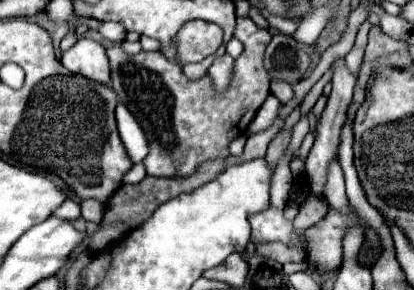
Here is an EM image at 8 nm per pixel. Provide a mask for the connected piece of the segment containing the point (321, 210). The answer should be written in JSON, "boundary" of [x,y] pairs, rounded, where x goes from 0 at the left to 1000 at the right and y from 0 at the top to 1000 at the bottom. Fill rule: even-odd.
{"boundary":[[[744,672],[744,686],[734,693],[734,707],[725,714],[725,734],[720,734],[720,741],[715,741],[715,755],[710,755],[715,803],[720,803],[720,810],[729,810],[744,783],[763,776],[763,769],[783,748],[787,721],[792,721],[792,714],[787,714],[778,693],[768,693],[763,679]]]}

